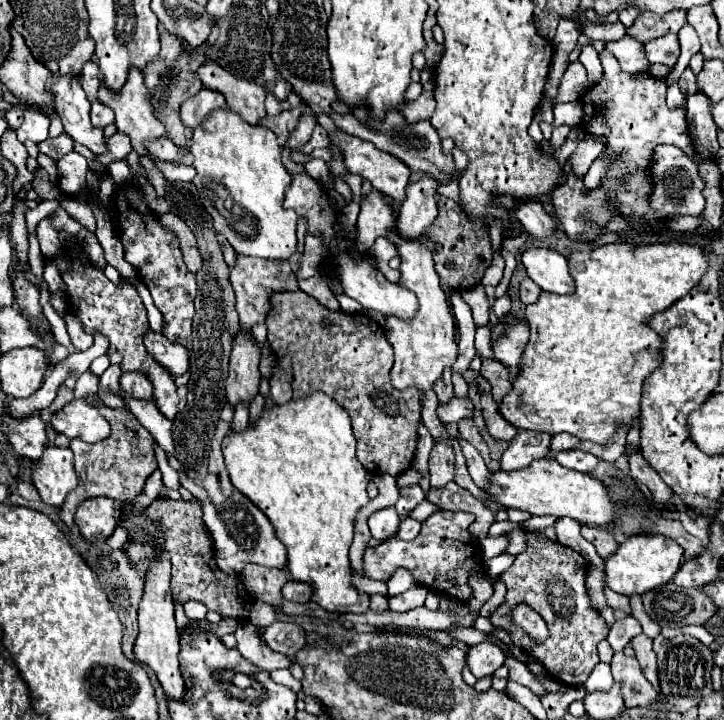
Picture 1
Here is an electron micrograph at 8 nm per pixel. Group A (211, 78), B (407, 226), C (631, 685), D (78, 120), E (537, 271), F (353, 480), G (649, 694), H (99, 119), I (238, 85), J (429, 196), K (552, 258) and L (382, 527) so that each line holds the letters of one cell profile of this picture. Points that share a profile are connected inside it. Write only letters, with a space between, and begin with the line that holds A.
A I
B J
C G
D
E K
F
H
L

